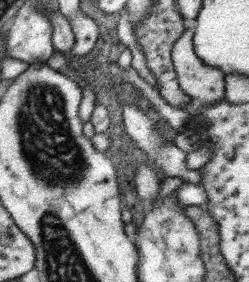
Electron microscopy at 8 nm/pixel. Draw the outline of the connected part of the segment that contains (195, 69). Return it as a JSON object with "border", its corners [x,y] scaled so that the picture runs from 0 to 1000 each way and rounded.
{"border":[[[771,99],[707,138],[683,177],[695,245],[711,291],[791,376],[851,376],[900,348],[896,262],[827,234],[771,170]]]}

